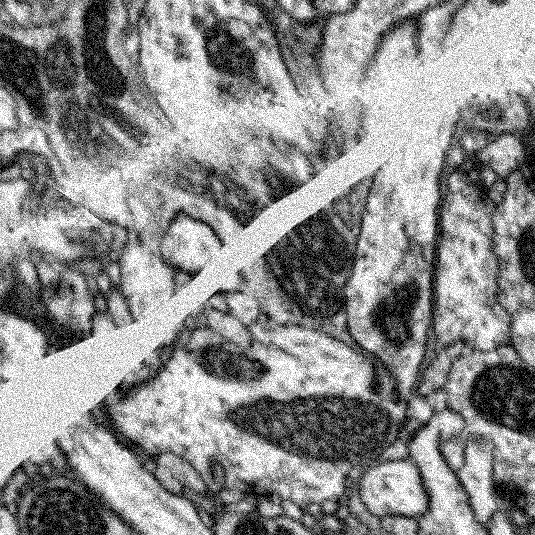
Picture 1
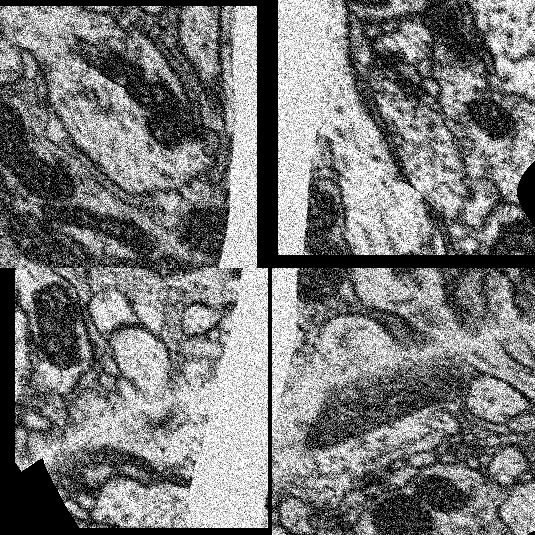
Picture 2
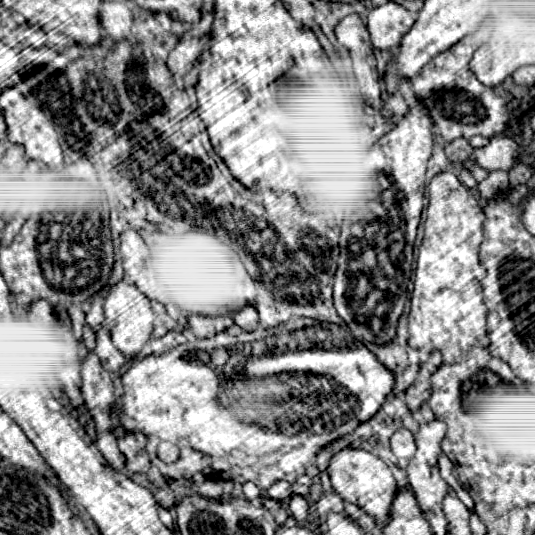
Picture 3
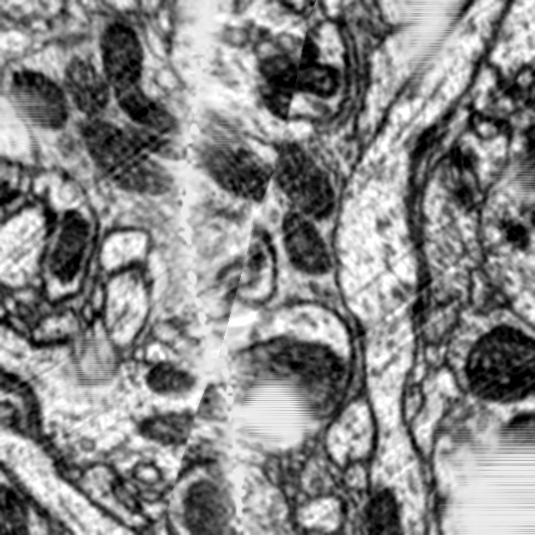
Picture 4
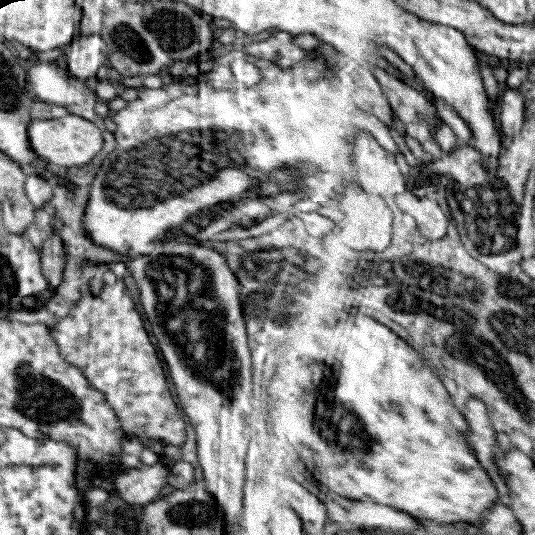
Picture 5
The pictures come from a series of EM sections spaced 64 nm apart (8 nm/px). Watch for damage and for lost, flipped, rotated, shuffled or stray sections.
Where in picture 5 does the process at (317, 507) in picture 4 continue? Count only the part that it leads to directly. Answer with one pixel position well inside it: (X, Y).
(84, 54)

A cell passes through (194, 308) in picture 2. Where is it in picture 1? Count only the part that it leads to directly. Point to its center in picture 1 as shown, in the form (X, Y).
(191, 245)

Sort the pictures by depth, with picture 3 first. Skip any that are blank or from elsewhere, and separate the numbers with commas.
3, 5, 1, 2, 4

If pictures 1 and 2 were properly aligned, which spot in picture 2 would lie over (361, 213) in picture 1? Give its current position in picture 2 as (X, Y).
(331, 164)

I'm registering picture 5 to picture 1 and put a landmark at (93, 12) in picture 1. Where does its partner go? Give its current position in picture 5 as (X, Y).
(530, 414)

